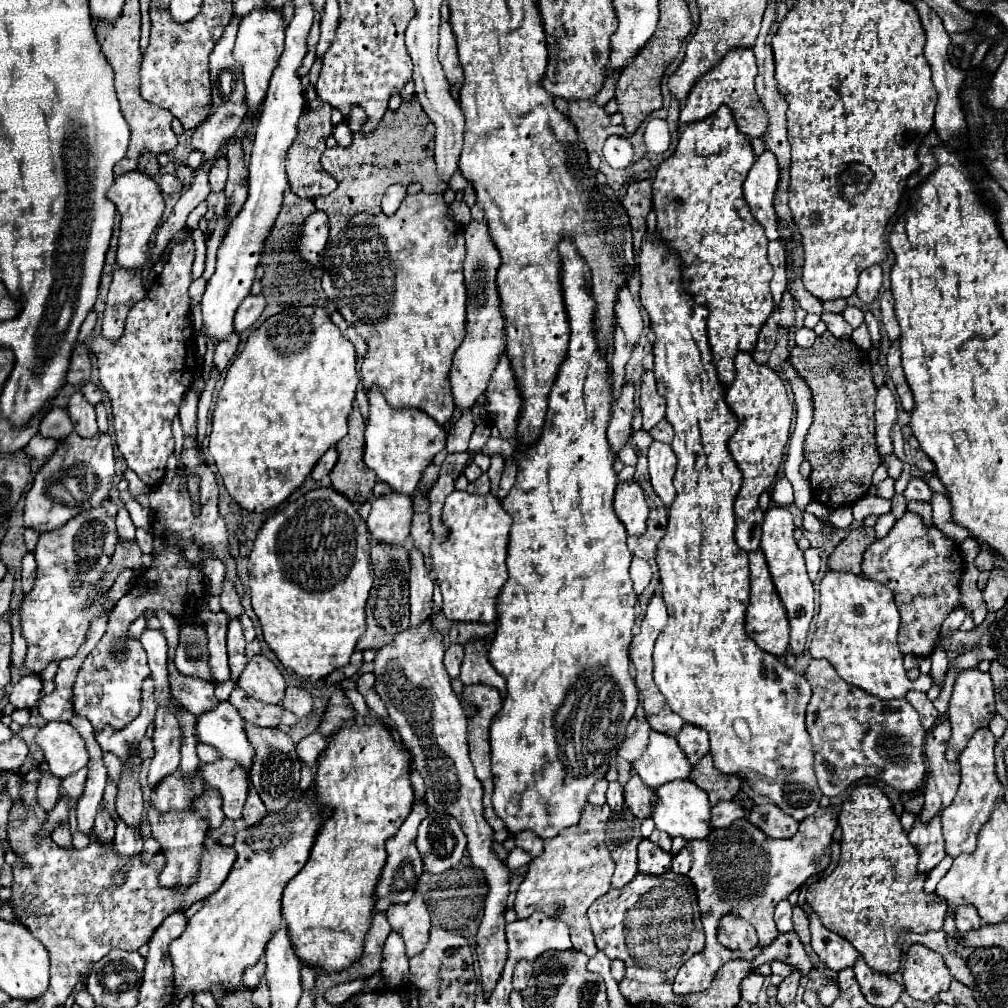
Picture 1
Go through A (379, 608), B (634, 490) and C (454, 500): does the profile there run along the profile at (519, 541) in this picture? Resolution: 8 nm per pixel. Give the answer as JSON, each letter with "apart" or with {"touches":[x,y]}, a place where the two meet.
{"A":"apart","B":{"touches":[615,511]},"C":{"touches":[506,558]}}

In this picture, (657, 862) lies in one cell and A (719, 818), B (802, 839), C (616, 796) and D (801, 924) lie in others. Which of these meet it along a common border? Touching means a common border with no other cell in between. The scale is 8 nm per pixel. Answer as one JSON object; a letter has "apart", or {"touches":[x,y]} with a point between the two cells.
{"A":"apart","B":{"touches":[671,861]},"C":"apart","D":"apart"}

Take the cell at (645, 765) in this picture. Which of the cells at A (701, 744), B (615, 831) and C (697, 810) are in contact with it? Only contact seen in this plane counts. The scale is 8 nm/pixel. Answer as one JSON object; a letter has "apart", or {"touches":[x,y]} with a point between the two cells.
{"A":{"touches":[684,752]},"B":"apart","C":{"touches":[671,781]}}

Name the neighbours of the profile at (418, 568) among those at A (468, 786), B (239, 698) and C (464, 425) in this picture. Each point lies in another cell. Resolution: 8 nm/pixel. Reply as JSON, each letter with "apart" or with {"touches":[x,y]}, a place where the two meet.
{"A":{"touches":[418,624]},"B":"apart","C":"apart"}

